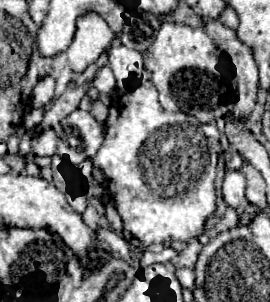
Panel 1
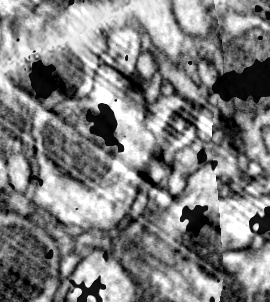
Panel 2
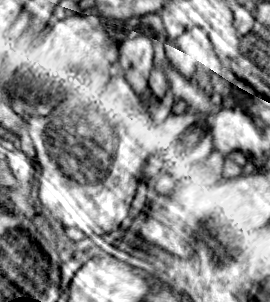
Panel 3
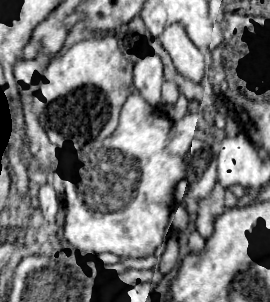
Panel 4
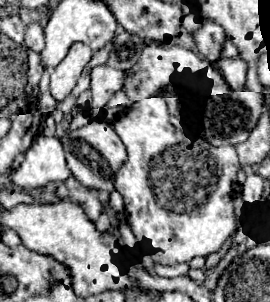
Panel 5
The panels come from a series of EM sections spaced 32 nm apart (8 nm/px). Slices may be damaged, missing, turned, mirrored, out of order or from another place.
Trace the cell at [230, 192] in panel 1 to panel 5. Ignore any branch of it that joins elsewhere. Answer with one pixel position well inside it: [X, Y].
[254, 187]

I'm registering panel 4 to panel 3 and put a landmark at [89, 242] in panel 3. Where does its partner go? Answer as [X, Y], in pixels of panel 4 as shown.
[128, 265]

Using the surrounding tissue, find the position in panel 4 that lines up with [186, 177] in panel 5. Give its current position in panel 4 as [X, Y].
[100, 182]

